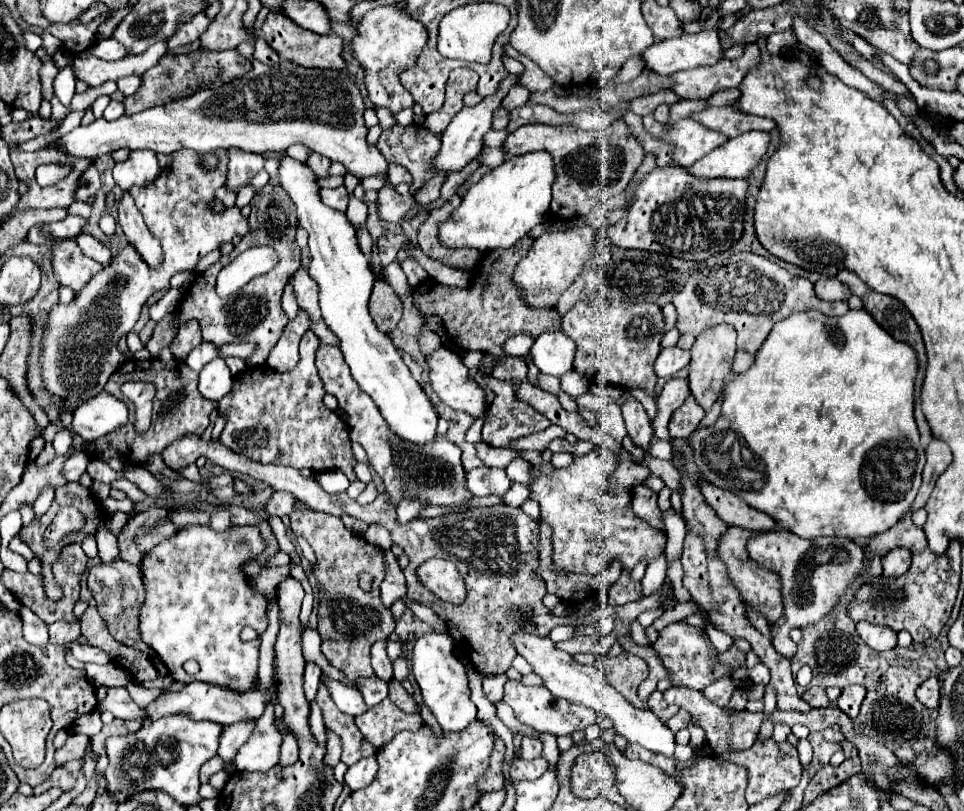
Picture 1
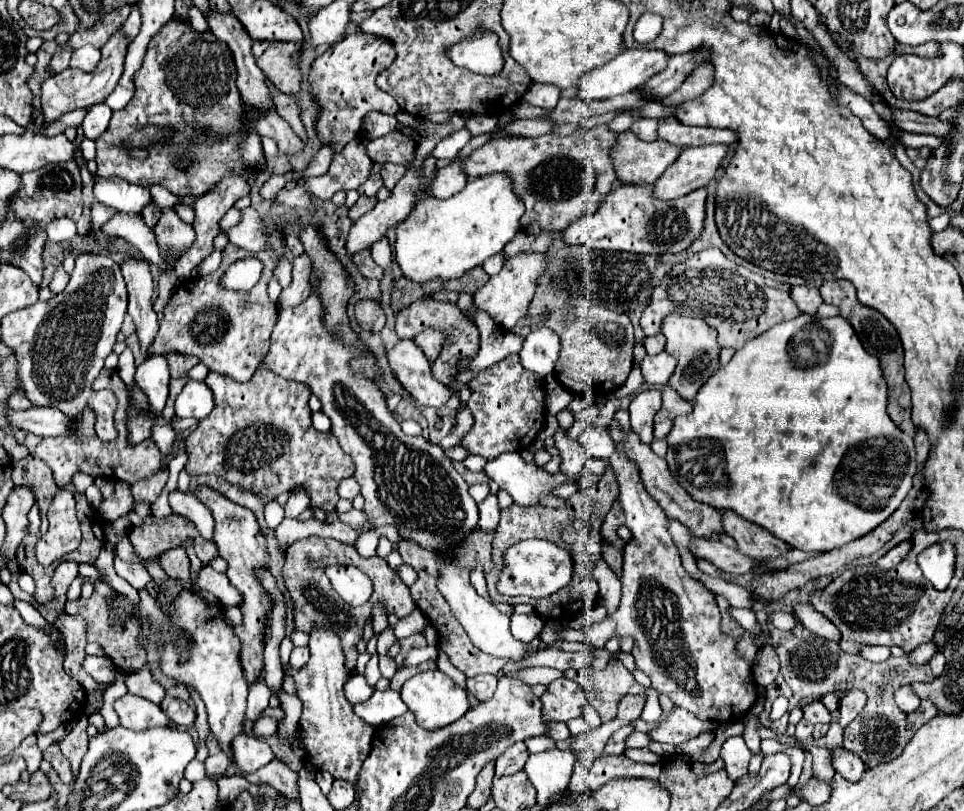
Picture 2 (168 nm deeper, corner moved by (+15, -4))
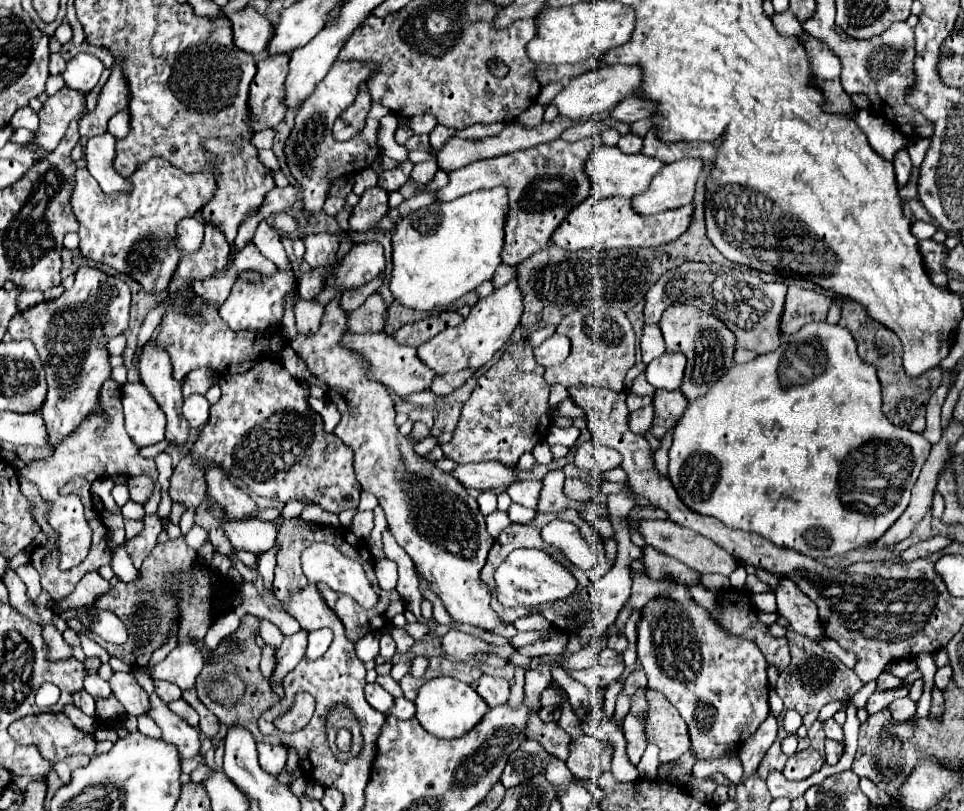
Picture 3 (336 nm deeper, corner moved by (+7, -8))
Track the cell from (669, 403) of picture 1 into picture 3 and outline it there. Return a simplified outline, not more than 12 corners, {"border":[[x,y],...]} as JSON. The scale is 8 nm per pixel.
{"border":[[653,406],[629,412],[629,428],[645,434],[653,422]]}

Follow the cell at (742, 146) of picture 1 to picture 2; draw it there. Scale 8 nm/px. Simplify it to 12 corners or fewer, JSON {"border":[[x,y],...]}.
{"border":[[727,144],[683,150],[655,182],[673,200],[707,186]]}

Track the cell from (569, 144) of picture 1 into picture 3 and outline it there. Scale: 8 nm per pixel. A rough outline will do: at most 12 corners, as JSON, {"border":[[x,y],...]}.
{"border":[[599,136],[557,138],[449,174],[437,202],[505,186],[505,250],[543,250],[589,196]]}

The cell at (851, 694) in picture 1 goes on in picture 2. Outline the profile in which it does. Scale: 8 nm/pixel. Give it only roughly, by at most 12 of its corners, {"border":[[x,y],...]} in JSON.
{"border":[[845,690],[837,724],[845,728],[865,706],[865,692]]}

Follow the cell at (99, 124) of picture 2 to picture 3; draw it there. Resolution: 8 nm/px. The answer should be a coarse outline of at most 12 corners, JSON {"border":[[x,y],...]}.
{"border":[[89,138],[87,170],[105,194],[129,192],[113,168],[115,138]]}

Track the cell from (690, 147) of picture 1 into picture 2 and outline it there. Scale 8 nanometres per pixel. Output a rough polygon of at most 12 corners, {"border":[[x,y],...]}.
{"border":[[617,134],[623,184],[653,184],[683,150],[663,140]]}

